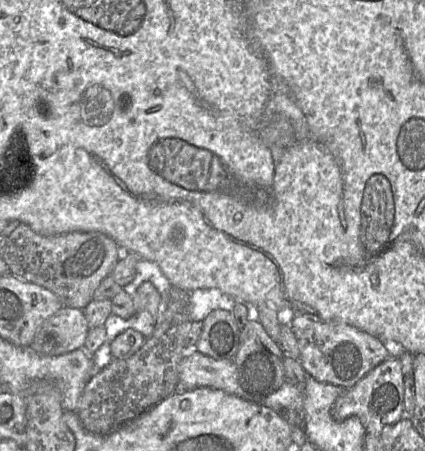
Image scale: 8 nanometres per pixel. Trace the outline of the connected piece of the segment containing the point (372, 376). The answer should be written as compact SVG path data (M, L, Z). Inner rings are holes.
M389 356L375 366L362 379L350 388L344 389L335 400L331 415L336 421L343 421L357 416L366 433L379 435L384 426L393 424L403 417L404 410L404 375L399 357Z

